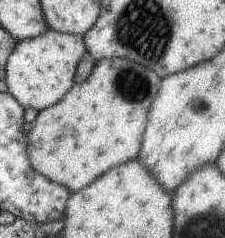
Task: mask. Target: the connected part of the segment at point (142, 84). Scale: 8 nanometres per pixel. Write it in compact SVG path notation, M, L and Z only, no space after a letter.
M102 58L92 66L82 83L73 84L63 98L50 107L40 110L27 133L27 154L34 171L71 192L92 183L108 168L136 158L141 146L141 133L148 117L148 107L156 93L161 78L151 69L124 58Z

